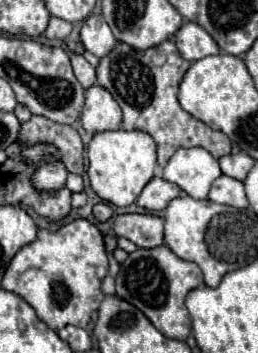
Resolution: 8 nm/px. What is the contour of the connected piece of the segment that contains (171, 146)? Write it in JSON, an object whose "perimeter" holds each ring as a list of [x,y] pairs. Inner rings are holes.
{"perimeter":[[[167,40],[165,44],[159,44],[159,48],[151,48],[145,52],[139,52],[119,42],[109,56],[101,58],[97,66],[97,84],[107,88],[113,100],[123,110],[121,128],[147,132],[155,140],[159,168],[163,168],[179,148],[199,146],[199,148],[205,148],[215,158],[221,158],[233,152],[233,140],[229,136],[209,128],[207,124],[199,122],[197,118],[193,118],[189,112],[181,108],[177,100],[177,88],[189,66],[191,62],[179,56],[179,50],[171,40]]]}

